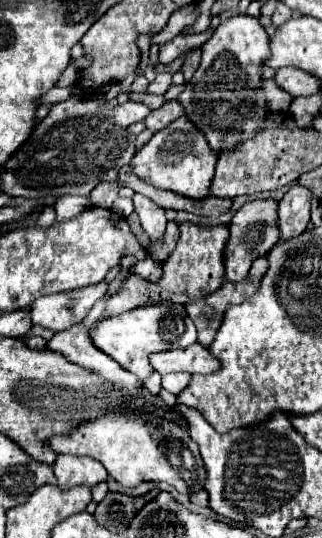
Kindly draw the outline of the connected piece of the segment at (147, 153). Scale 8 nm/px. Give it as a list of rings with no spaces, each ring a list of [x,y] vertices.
[[[183,114],[167,128],[153,134],[153,138],[141,148],[141,152],[133,156],[131,166],[137,176],[145,178],[155,188],[179,192],[189,198],[205,198],[209,196],[209,184],[215,174],[217,158],[219,154],[209,148],[205,134],[197,126],[193,126],[193,122]]]

